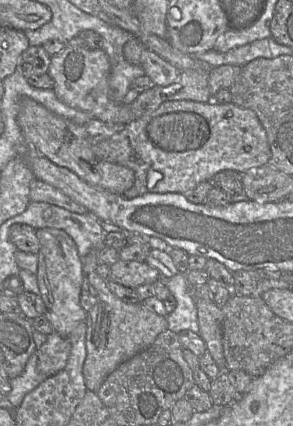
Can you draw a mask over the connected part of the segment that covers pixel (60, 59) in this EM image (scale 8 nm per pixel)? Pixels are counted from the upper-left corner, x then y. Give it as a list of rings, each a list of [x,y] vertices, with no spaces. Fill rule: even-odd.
[[[66,47],[52,55],[48,74],[54,80],[53,91],[65,105],[91,113],[95,119],[118,126],[118,114],[123,103],[115,103],[110,98],[109,76],[111,64],[103,49],[85,47]]]

